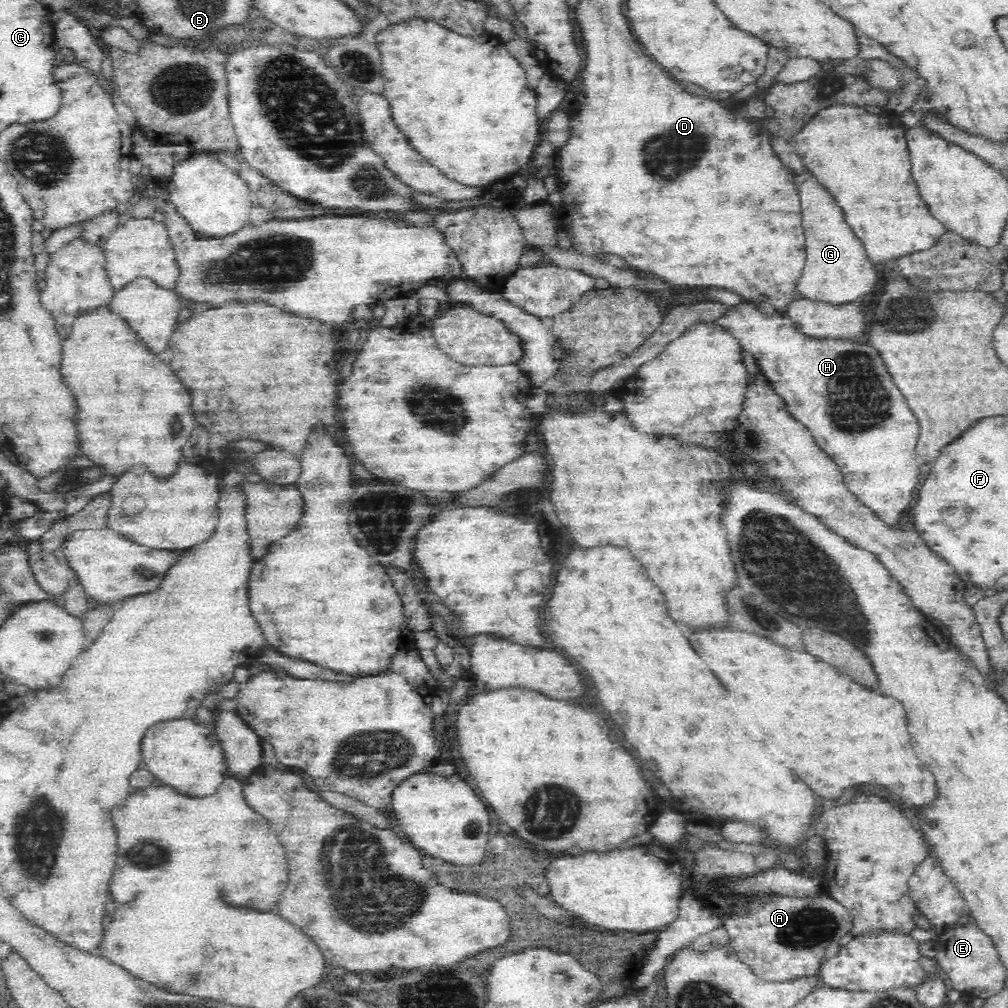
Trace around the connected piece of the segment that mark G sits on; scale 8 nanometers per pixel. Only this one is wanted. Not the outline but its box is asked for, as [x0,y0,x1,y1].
[794,172,876,304]

